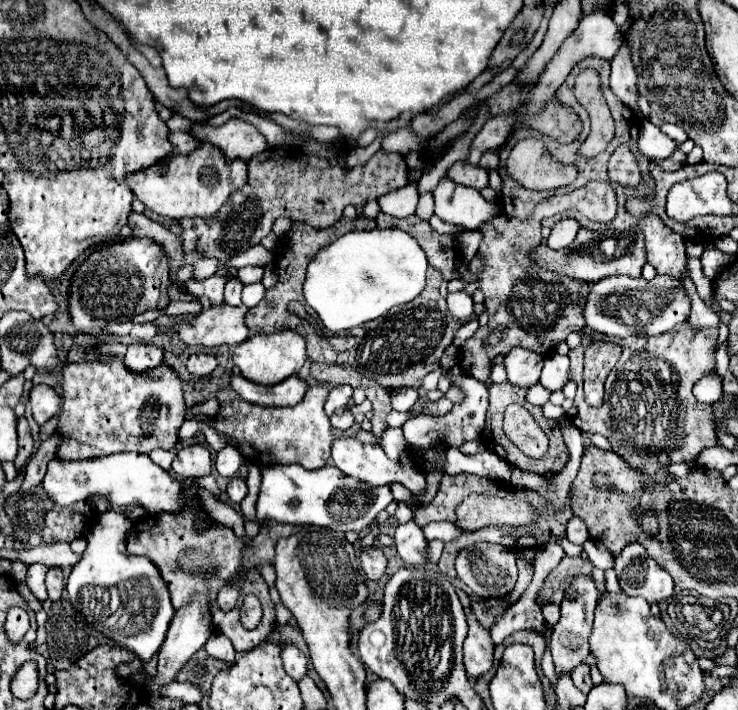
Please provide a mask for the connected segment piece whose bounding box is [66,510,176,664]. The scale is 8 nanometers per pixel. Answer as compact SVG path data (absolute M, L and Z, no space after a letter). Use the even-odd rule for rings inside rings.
M106 510L96 526L86 532L88 548L82 560L72 568L66 590L72 606L96 626L96 630L118 642L118 646L128 648L128 652L146 664L160 650L176 610L158 566L146 556L126 552L126 535L132 526L124 514Z

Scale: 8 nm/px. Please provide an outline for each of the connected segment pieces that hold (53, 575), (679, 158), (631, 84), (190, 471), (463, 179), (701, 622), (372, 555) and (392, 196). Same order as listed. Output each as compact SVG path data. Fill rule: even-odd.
M50 568L46 576L46 588L48 588L48 598L52 602L58 602L62 598L64 590L64 572L60 568Z
M676 150L672 156L668 156L668 160L652 160L658 168L662 168L664 172L674 172L674 170L680 170L686 162L686 154Z
M622 46L622 52L616 54L616 58L612 60L610 90L632 110L638 108L638 104L636 104L636 72L628 58L628 46Z
M200 444L182 446L172 462L172 472L180 476L192 476L192 478L208 476L210 468L212 468L210 452Z
M456 162L448 168L446 178L464 184L464 186L472 186L476 190L482 190L484 186L488 186L488 172L480 166L472 166L466 162Z
M684 604L682 614L684 614L688 624L692 624L692 626L696 626L700 630L714 630L716 624L722 622L722 612L720 610L714 610L712 618L708 618L700 604Z
M364 548L362 550L362 570L368 580L380 580L386 572L386 556L376 548Z
M406 184L404 188L398 188L396 192L380 196L378 204L384 214L396 216L396 218L410 216L410 214L414 214L416 204L418 204L418 190L414 184Z

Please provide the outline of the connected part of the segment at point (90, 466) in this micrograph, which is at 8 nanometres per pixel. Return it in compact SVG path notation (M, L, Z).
M110 454L110 456L102 456L102 458L90 458L90 460L62 460L62 458L54 458L48 464L48 472L44 476L44 488L48 492L48 496L60 504L60 506L68 506L74 504L78 500L88 500L88 498L100 498L106 500L110 504L110 508L114 510L122 510L132 506L132 504L142 504L148 514L160 514L160 512L180 512L184 508L184 502L180 500L182 496L182 486L172 480L170 472L166 472L164 468L156 466L146 454Z

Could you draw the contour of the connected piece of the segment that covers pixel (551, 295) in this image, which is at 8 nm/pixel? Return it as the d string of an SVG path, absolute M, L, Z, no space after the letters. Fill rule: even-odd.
M552 198L542 200L528 220L500 214L486 220L478 230L482 234L478 254L484 260L482 272L478 274L478 288L484 292L484 304L488 306L490 318L486 326L480 326L476 334L460 346L460 368L480 382L490 378L490 362L502 352L508 352L514 346L526 346L548 356L556 342L566 340L570 332L586 328L580 308L584 306L588 284L544 272L528 258L532 248L540 244L540 220L544 216L552 216ZM496 328L502 330L504 338L496 344L486 342Z

